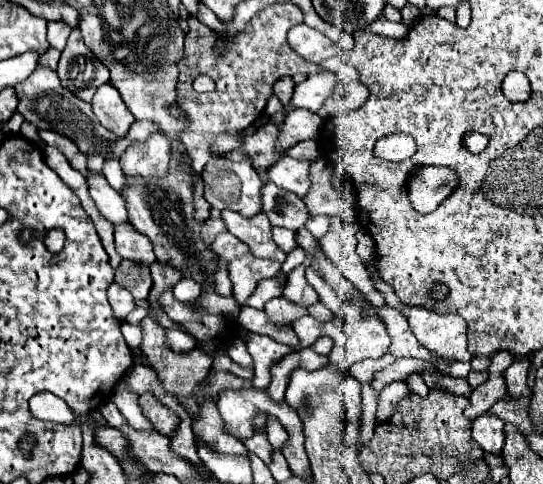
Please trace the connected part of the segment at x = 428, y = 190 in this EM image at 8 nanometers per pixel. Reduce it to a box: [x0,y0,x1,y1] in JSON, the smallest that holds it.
[409,166,457,212]

